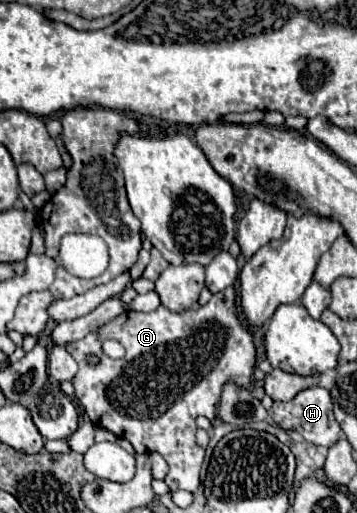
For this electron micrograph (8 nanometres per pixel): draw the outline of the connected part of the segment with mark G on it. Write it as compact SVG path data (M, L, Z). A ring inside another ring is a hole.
M229 286L227 290L213 294L213 298L199 310L187 310L183 314L169 312L165 306L159 306L149 314L125 310L101 330L87 334L83 340L71 342L67 352L79 364L79 372L71 382L75 386L75 396L83 404L89 420L95 426L113 432L117 438L127 438L137 452L159 452L169 464L169 474L165 476L169 488L195 492L201 484L199 470L205 456L205 450L195 442L195 420L197 416L205 416L209 420L215 418L215 406L221 400L221 390L225 384L237 382L237 386L251 388L251 376L255 368L253 334L239 324L235 314L235 288ZM109 338L117 340L125 348L125 356L121 360L113 360L103 354L101 342ZM87 354L97 354L101 364L95 368L87 366Z

